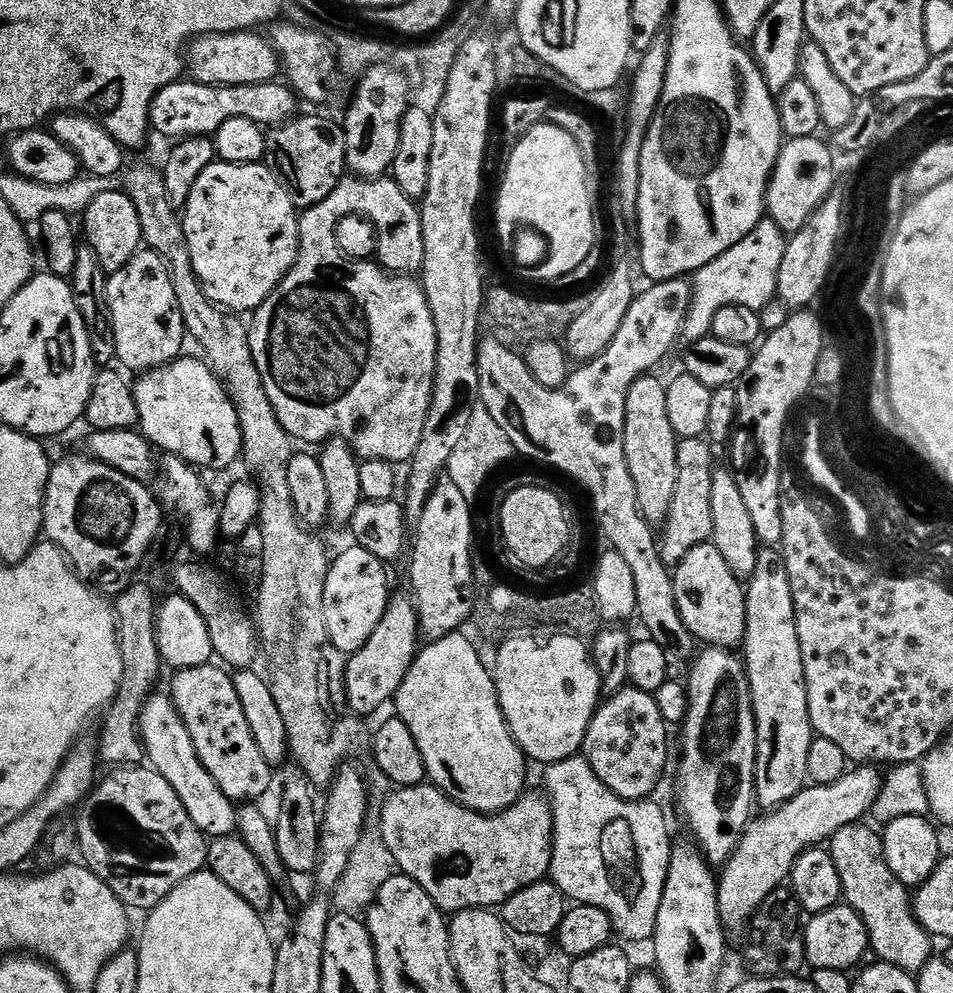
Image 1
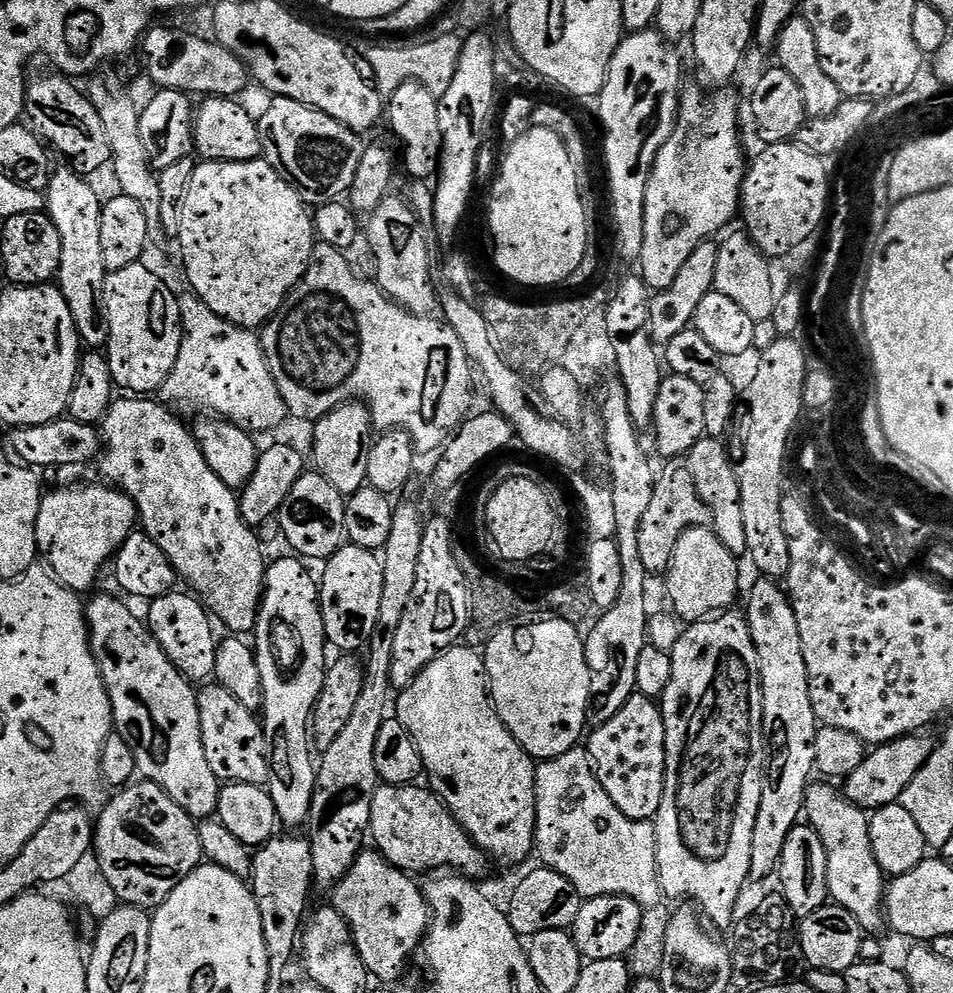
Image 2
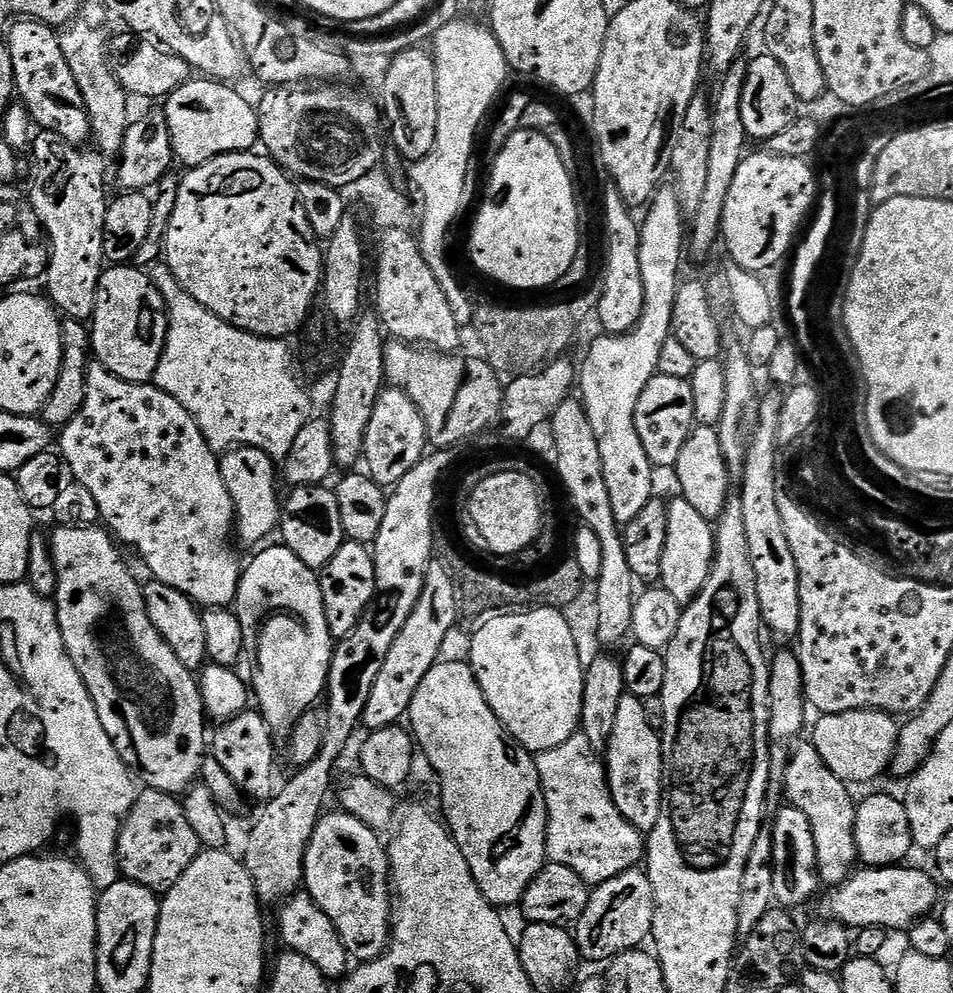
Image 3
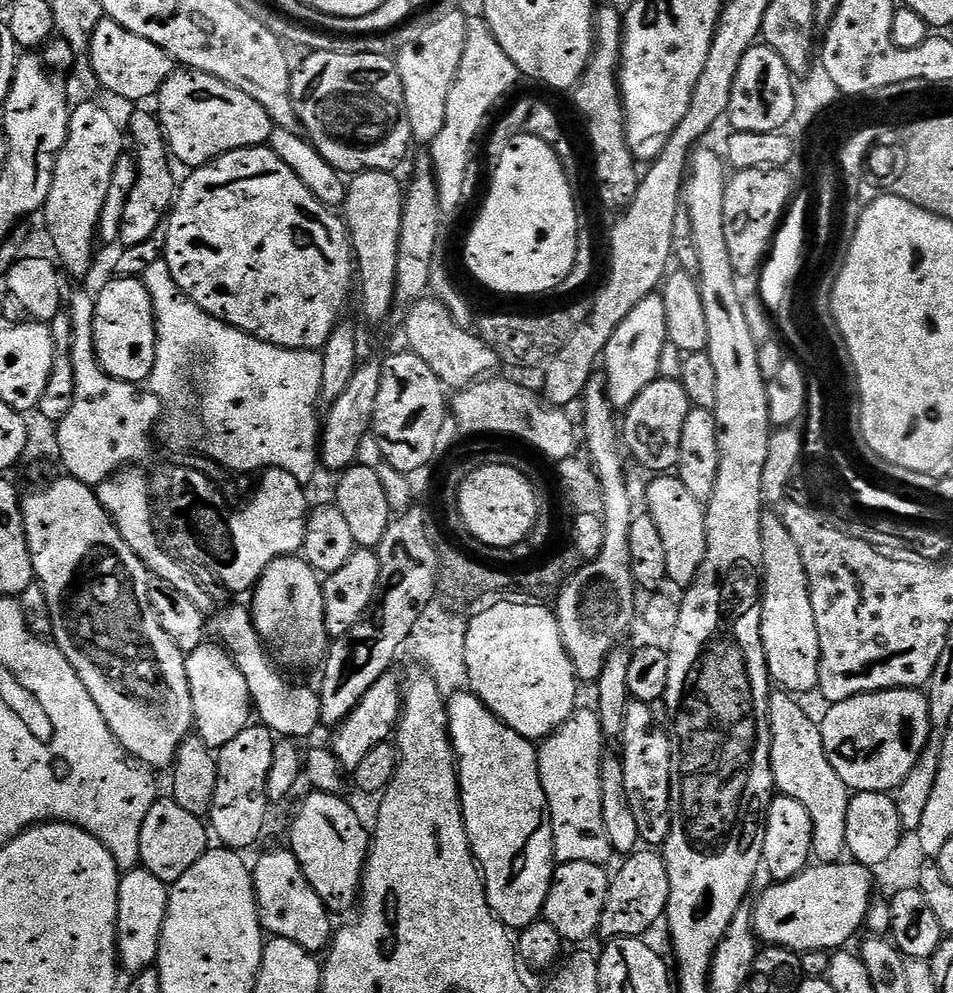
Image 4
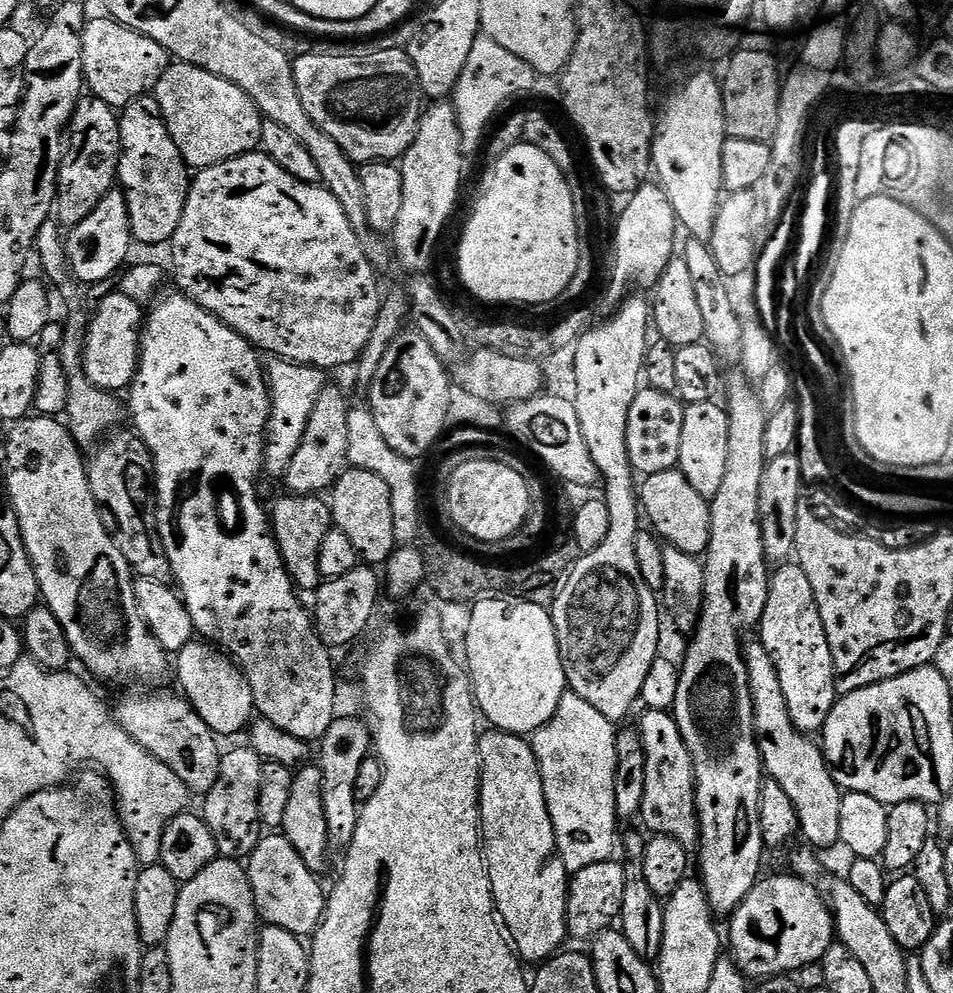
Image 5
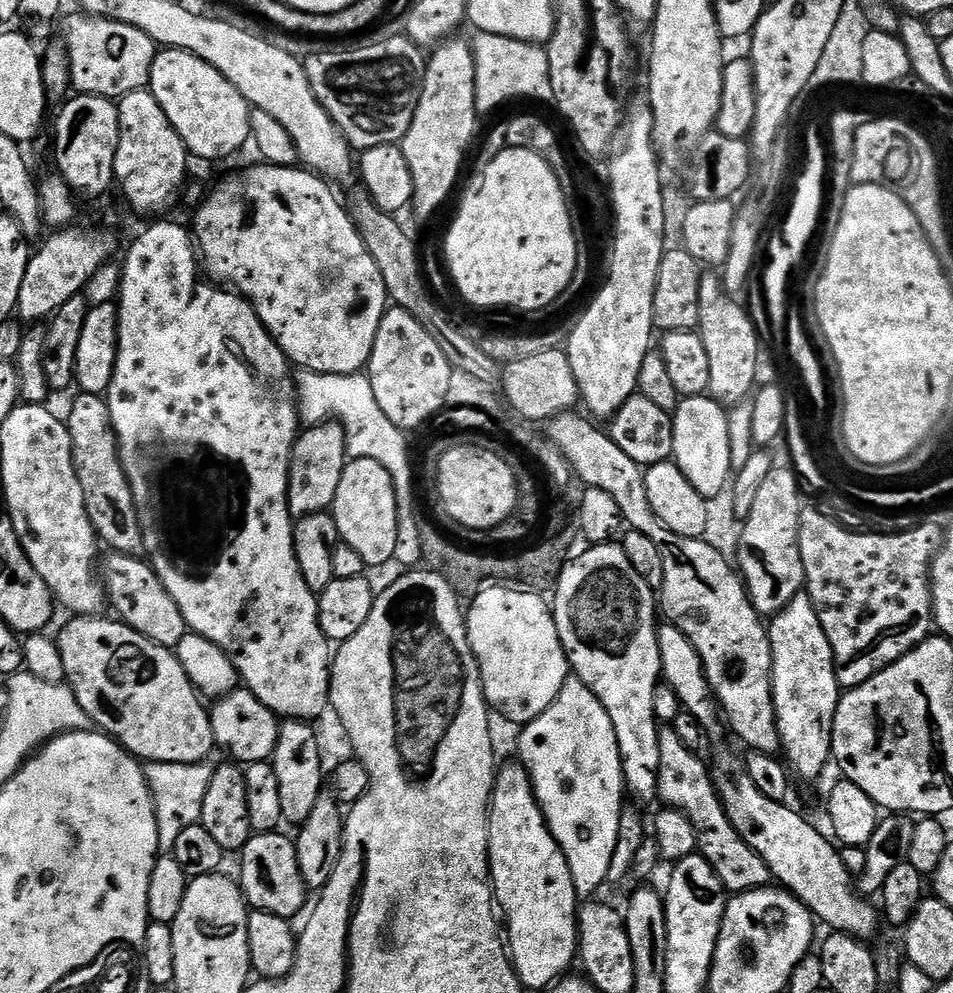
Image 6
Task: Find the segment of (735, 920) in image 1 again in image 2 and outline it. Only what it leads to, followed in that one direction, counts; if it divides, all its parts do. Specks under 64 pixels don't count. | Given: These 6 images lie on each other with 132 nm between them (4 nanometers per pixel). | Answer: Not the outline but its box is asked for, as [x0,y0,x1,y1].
[843,734,934,810]

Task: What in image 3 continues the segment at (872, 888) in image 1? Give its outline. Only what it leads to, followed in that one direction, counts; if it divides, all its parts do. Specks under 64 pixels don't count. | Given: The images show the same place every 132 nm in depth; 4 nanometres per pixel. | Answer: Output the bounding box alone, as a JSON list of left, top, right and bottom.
[784,742,860,886]

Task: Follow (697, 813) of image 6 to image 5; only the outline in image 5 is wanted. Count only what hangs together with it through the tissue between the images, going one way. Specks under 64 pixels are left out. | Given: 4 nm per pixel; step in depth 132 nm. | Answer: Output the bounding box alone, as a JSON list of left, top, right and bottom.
[638,708,700,850]

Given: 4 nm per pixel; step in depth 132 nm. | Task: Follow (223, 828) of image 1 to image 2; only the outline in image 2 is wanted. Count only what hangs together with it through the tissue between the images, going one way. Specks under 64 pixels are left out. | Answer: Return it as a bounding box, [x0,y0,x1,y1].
[86,596,222,821]

